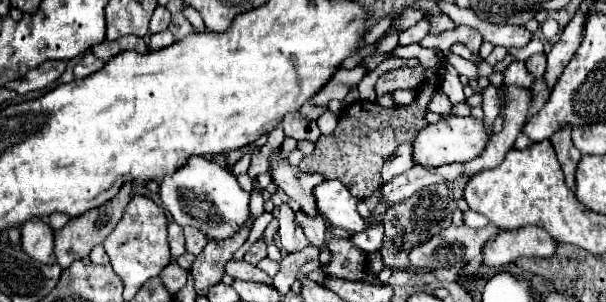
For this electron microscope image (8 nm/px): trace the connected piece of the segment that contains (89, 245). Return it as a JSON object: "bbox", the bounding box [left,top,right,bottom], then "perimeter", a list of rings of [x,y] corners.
{"bbox":[54,184,130,268],"perimeter":[[[130,184],[122,186],[120,194],[116,194],[116,198],[112,198],[112,202],[106,202],[104,206],[100,206],[96,210],[90,210],[88,214],[82,214],[80,218],[70,218],[66,222],[66,226],[60,232],[54,234],[54,256],[56,256],[56,262],[62,268],[68,268],[74,260],[86,258],[92,252],[92,248],[102,244],[106,240],[106,236],[114,230],[114,226],[120,222],[128,202],[130,202]]]}

